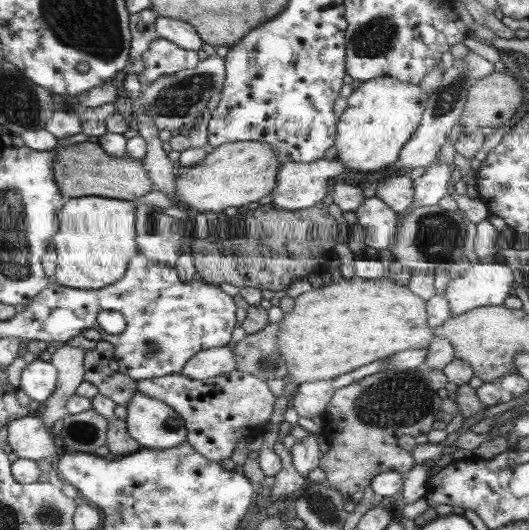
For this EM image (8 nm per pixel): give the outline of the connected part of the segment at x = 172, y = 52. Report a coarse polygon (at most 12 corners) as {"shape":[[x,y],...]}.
{"shape":[[158,37],[139,59],[141,89],[197,67],[196,51]]}

